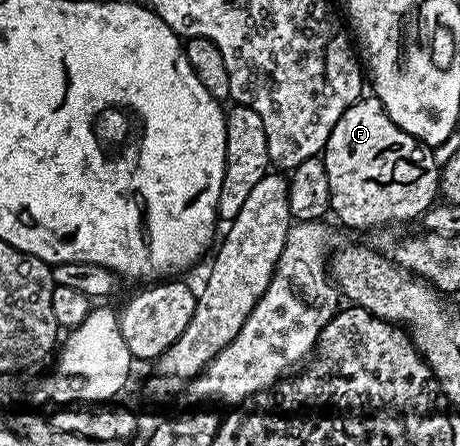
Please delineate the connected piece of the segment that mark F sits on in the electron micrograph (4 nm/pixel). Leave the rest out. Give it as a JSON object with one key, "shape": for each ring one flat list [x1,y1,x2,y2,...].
{"shape":[[374,97,357,99,346,113,342,113,342,117,338,117,338,125,334,125,322,152,326,177,330,177,331,214,336,214,348,227,380,227,383,223,419,220,437,202,440,189,441,166,435,163,432,150,431,146,394,125,382,101]]}

